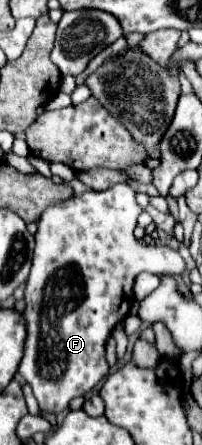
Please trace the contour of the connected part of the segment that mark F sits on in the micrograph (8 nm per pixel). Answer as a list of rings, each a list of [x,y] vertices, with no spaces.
[[[115,184],[109,190],[87,190],[81,196],[49,206],[35,234],[35,256],[31,274],[25,288],[25,318],[27,342],[19,374],[31,384],[41,412],[59,414],[75,396],[87,394],[97,382],[107,376],[109,364],[105,360],[105,344],[113,328],[129,314],[133,304],[133,280],[139,272],[151,270],[153,274],[181,274],[185,262],[179,252],[171,248],[147,248],[137,244],[133,230],[143,208],[135,200],[135,190],[127,184]]]

